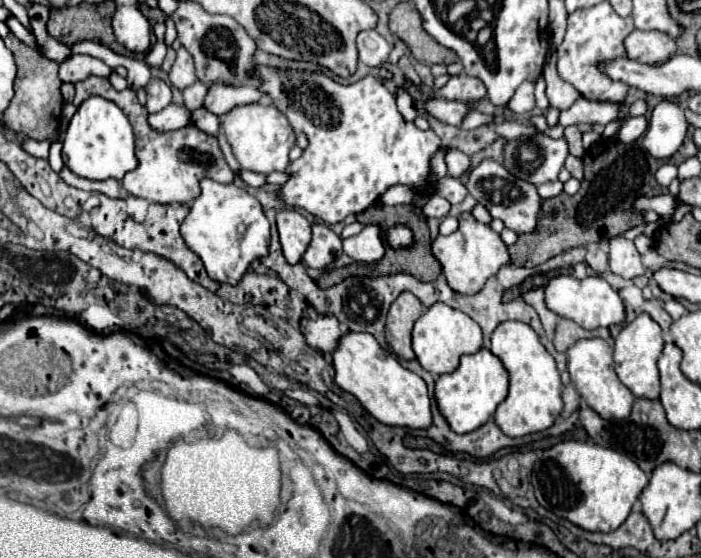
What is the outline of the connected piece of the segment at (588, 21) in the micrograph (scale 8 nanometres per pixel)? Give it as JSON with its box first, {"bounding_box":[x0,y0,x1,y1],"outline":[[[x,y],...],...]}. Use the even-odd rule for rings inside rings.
{"bounding_box":[557,2,633,102],"outline":[[[601,2],[593,8],[585,8],[585,10],[577,10],[573,14],[569,14],[567,18],[567,32],[565,38],[561,42],[561,46],[557,48],[557,68],[563,80],[567,80],[569,84],[573,84],[583,98],[587,100],[599,100],[599,102],[623,102],[625,94],[627,94],[627,84],[623,82],[613,82],[607,76],[603,76],[597,68],[595,62],[597,60],[605,60],[605,58],[613,58],[613,56],[625,56],[625,48],[623,48],[623,38],[627,34],[633,32],[633,18],[621,18],[613,12],[613,8],[607,2]]]}

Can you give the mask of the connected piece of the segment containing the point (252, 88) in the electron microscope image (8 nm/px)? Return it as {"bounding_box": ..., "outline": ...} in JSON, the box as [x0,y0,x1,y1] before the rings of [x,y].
{"bounding_box":[205,82,261,116],"outline":[[[247,82],[241,86],[231,86],[231,84],[211,84],[205,96],[205,108],[217,116],[227,114],[233,106],[243,106],[243,104],[253,104],[261,100],[261,92],[255,82]]]}

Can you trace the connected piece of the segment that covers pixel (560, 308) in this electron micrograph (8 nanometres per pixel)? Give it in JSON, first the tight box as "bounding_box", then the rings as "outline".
{"bounding_box":[545,276,625,330],"outline":[[[573,276],[551,278],[549,284],[545,286],[545,302],[547,302],[549,310],[553,310],[555,314],[559,314],[563,318],[577,322],[581,328],[587,328],[587,330],[593,330],[599,326],[609,328],[613,324],[625,322],[623,300],[601,276],[587,276],[583,280],[577,280]]]}

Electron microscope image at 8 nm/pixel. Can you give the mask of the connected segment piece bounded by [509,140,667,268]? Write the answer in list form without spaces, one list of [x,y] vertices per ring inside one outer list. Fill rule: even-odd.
[[[603,140],[599,144],[595,144],[593,148],[589,148],[583,154],[583,166],[585,166],[585,180],[581,182],[581,188],[575,196],[567,196],[565,192],[559,194],[557,198],[545,200],[541,204],[541,220],[537,220],[537,232],[531,234],[531,238],[527,238],[527,234],[521,234],[517,238],[517,242],[513,246],[509,246],[509,256],[511,256],[511,264],[515,266],[523,266],[523,268],[535,268],[537,264],[543,264],[545,260],[569,250],[569,248],[577,248],[577,246],[589,246],[589,244],[597,244],[597,242],[607,242],[613,236],[623,234],[625,230],[639,226],[643,222],[641,214],[635,214],[631,210],[631,202],[637,196],[657,196],[657,194],[665,194],[667,188],[659,186],[655,180],[655,172],[659,168],[659,160],[655,160],[653,156],[649,156],[649,152],[645,152],[645,148],[641,148],[641,144],[613,144],[613,140]]]

